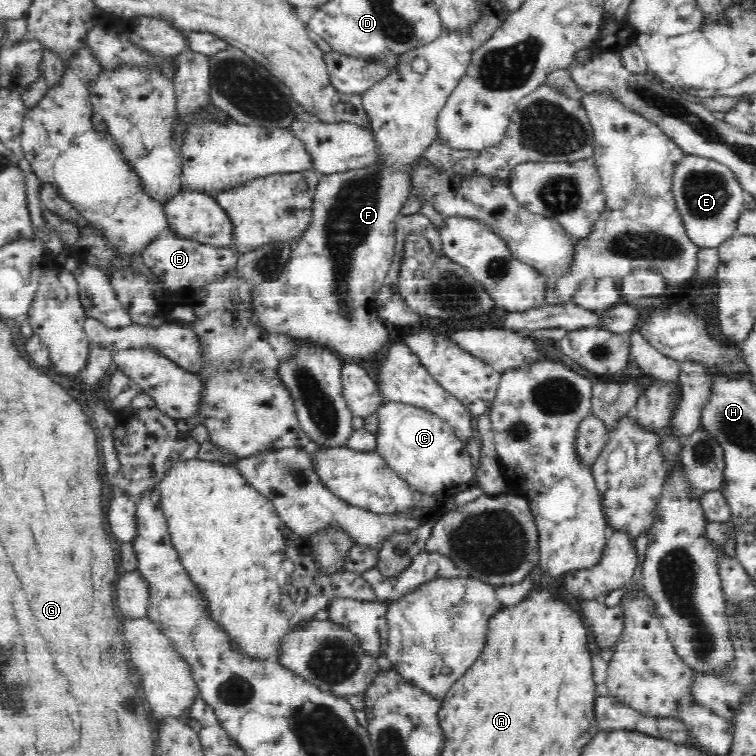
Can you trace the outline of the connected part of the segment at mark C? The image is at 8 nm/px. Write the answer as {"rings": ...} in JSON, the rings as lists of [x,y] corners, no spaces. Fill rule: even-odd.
{"rings":[[[385,401],[378,408],[377,415],[379,418],[379,431],[376,434],[377,451],[386,459],[390,468],[393,468],[406,482],[413,484],[420,492],[439,496],[441,501],[448,493],[455,495],[470,488],[470,480],[474,477],[470,453],[446,421],[426,409],[394,401]]]}

